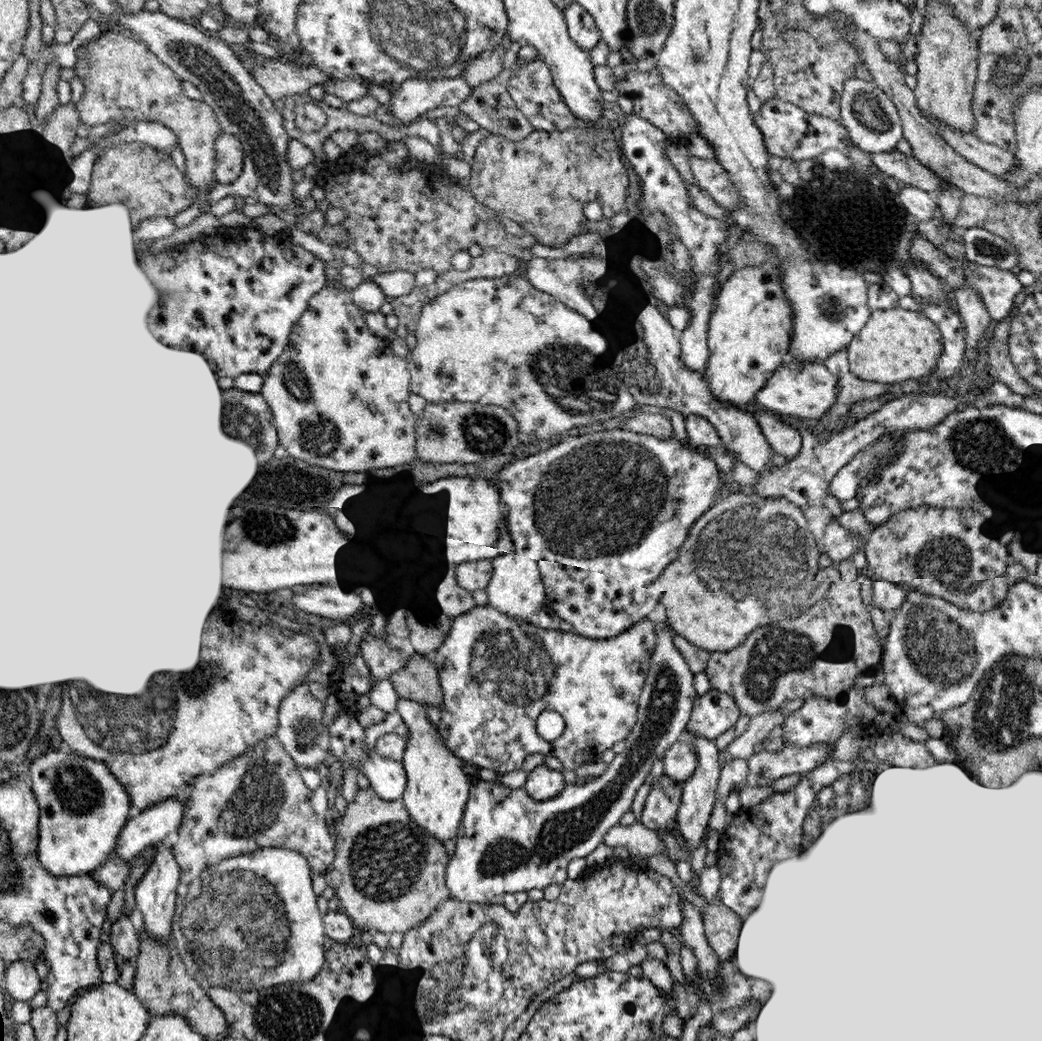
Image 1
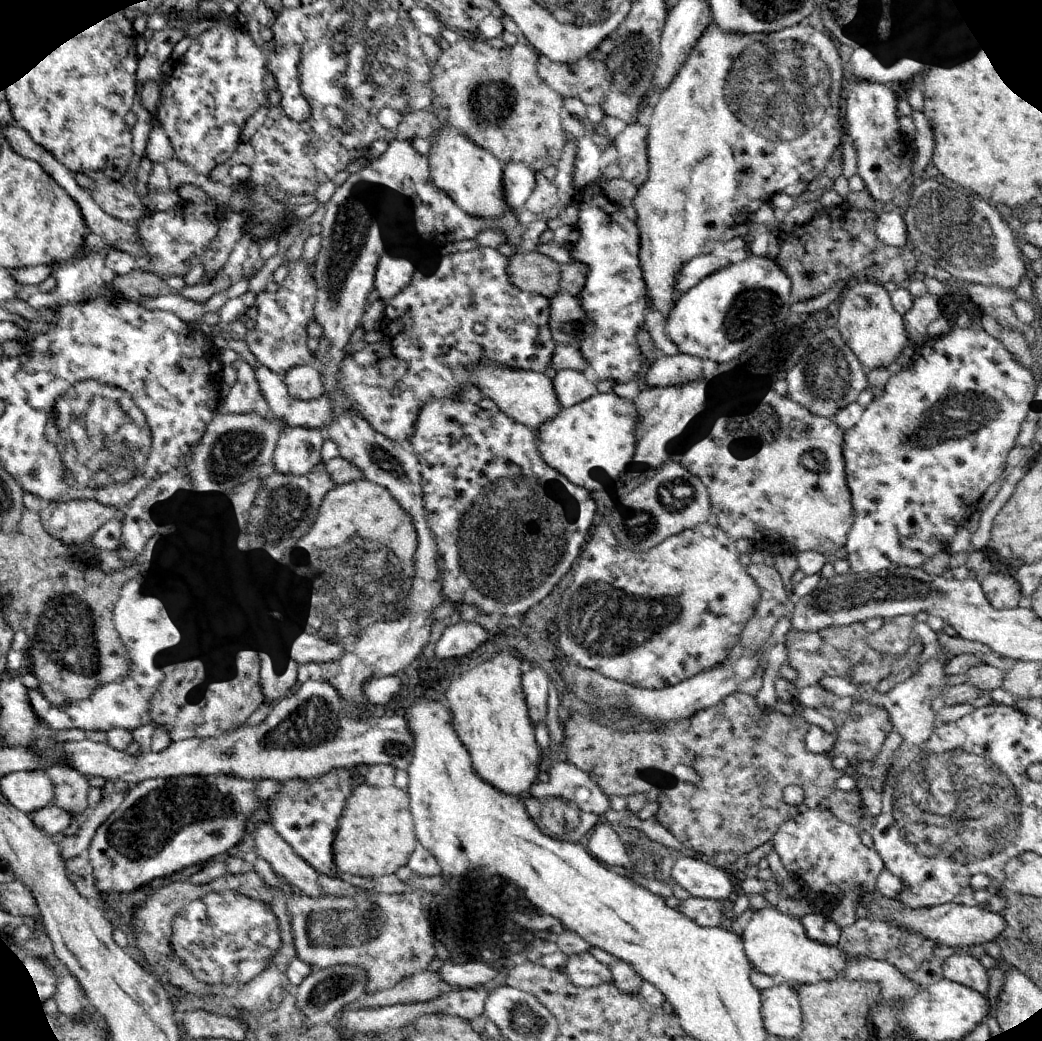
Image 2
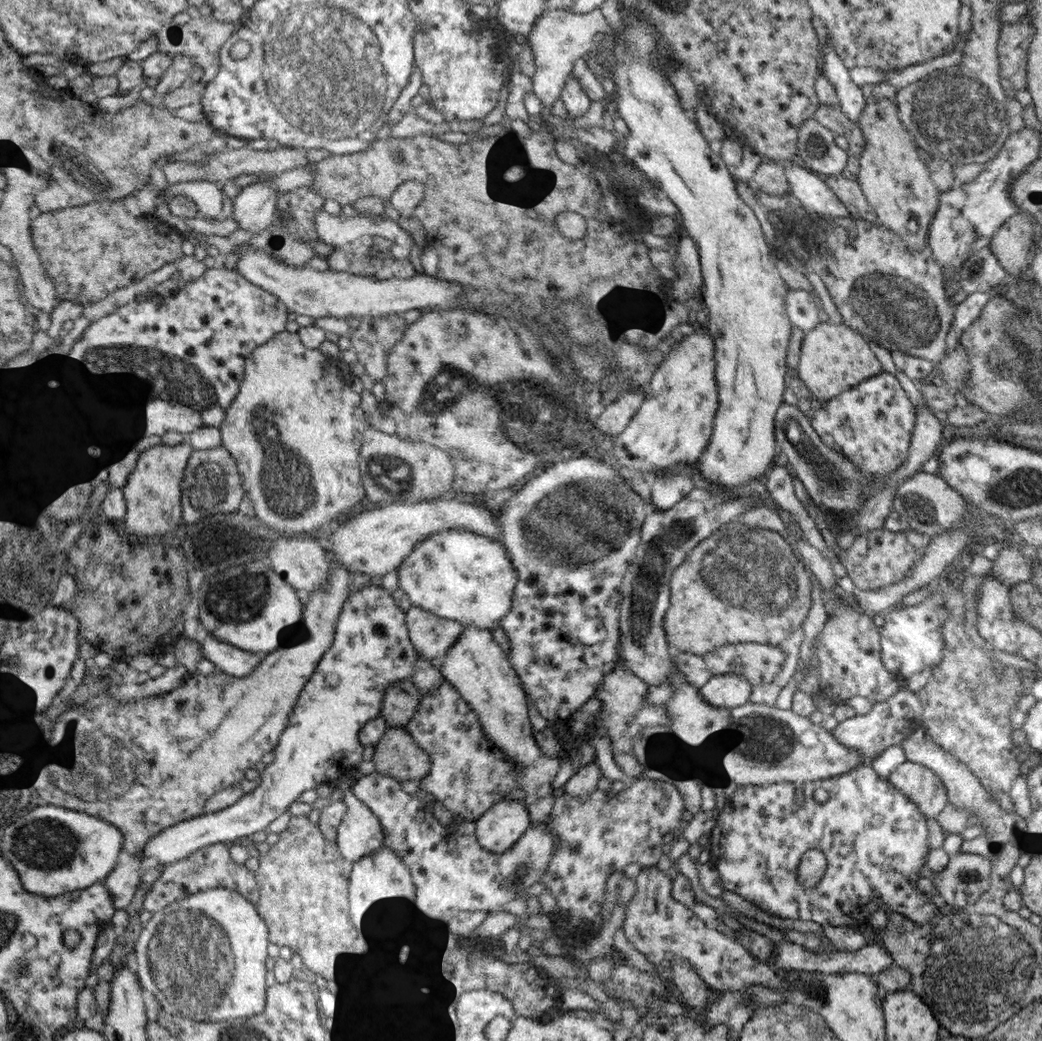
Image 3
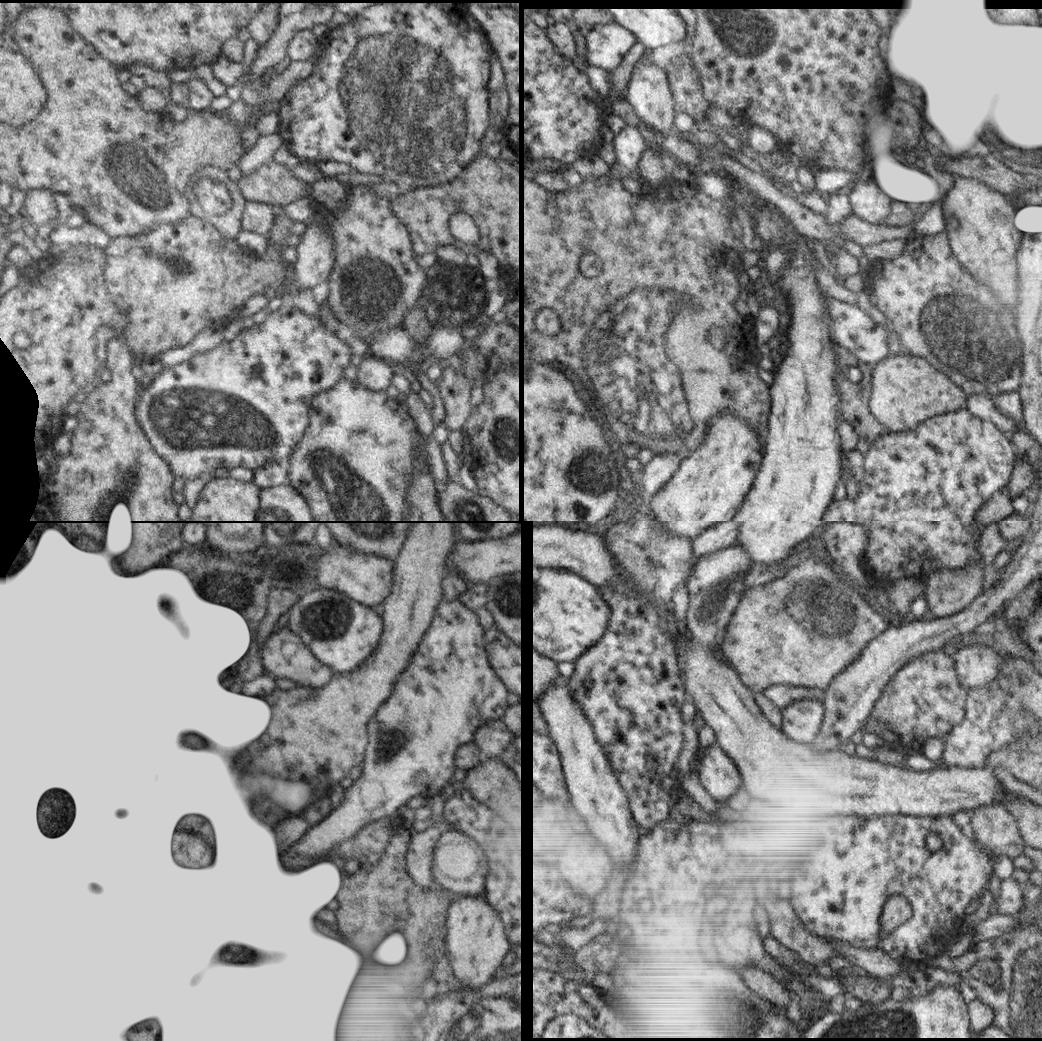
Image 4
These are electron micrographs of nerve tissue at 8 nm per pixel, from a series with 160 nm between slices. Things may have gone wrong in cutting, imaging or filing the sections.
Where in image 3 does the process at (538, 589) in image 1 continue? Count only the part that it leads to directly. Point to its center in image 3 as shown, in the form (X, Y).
(483, 670)

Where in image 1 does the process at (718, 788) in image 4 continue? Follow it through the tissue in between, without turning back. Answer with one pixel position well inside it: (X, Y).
(681, 762)

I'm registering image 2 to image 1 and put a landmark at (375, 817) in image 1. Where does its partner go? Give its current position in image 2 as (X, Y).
(517, 137)

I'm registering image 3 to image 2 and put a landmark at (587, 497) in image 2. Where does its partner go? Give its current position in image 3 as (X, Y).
(481, 519)

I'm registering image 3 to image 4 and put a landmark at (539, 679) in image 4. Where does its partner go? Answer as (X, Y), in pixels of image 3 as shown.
(457, 654)

